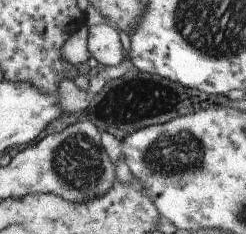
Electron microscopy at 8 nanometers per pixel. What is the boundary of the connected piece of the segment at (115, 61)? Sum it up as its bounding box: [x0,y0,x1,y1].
[86,22,127,69]

